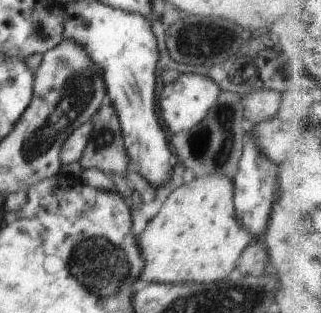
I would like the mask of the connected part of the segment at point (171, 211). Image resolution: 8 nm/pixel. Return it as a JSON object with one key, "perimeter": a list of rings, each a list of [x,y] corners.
{"perimeter":[[[224,174],[195,177],[173,190],[163,202],[158,214],[147,229],[138,236],[138,246],[143,250],[145,268],[141,278],[161,282],[219,282],[231,277],[237,258],[251,244],[252,234],[241,225],[234,207],[234,182]]]}

